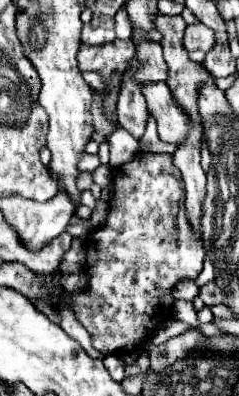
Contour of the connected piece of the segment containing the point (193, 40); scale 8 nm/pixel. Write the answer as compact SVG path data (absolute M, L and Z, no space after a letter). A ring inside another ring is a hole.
M201 23L195 25L187 25L185 29L185 37L183 37L183 47L185 51L209 51L213 47L215 39L213 39L213 31L207 29Z

